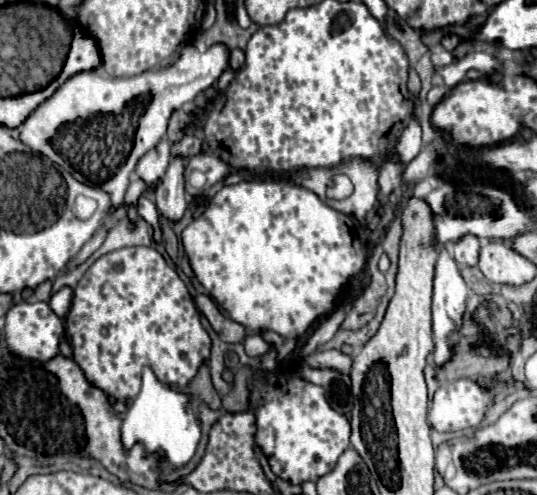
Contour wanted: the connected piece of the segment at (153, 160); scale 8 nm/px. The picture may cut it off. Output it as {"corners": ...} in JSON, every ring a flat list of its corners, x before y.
{"corners":[[162,138,160,144,156,148,152,148,150,152,146,152,138,166,136,166,136,174,146,182,146,184,154,184,156,180,160,180,168,168,168,162,170,162,170,152,172,152,172,146,170,146,170,140,168,138]]}

